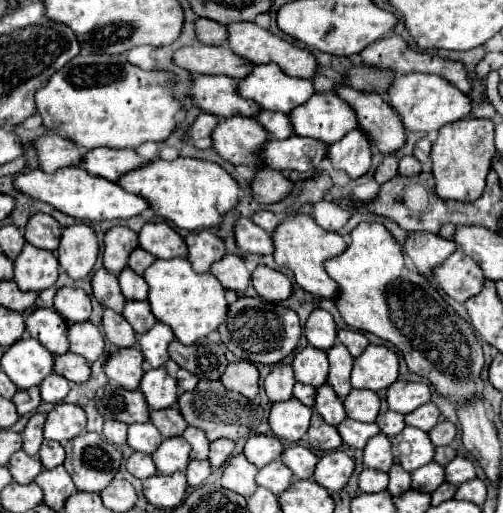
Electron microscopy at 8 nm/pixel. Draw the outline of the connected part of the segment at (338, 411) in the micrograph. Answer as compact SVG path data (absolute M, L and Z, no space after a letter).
M324 384L324 386L318 388L318 394L316 394L316 410L332 426L338 426L340 422L346 420L344 404L342 404L342 400L336 396L336 392L328 384Z

